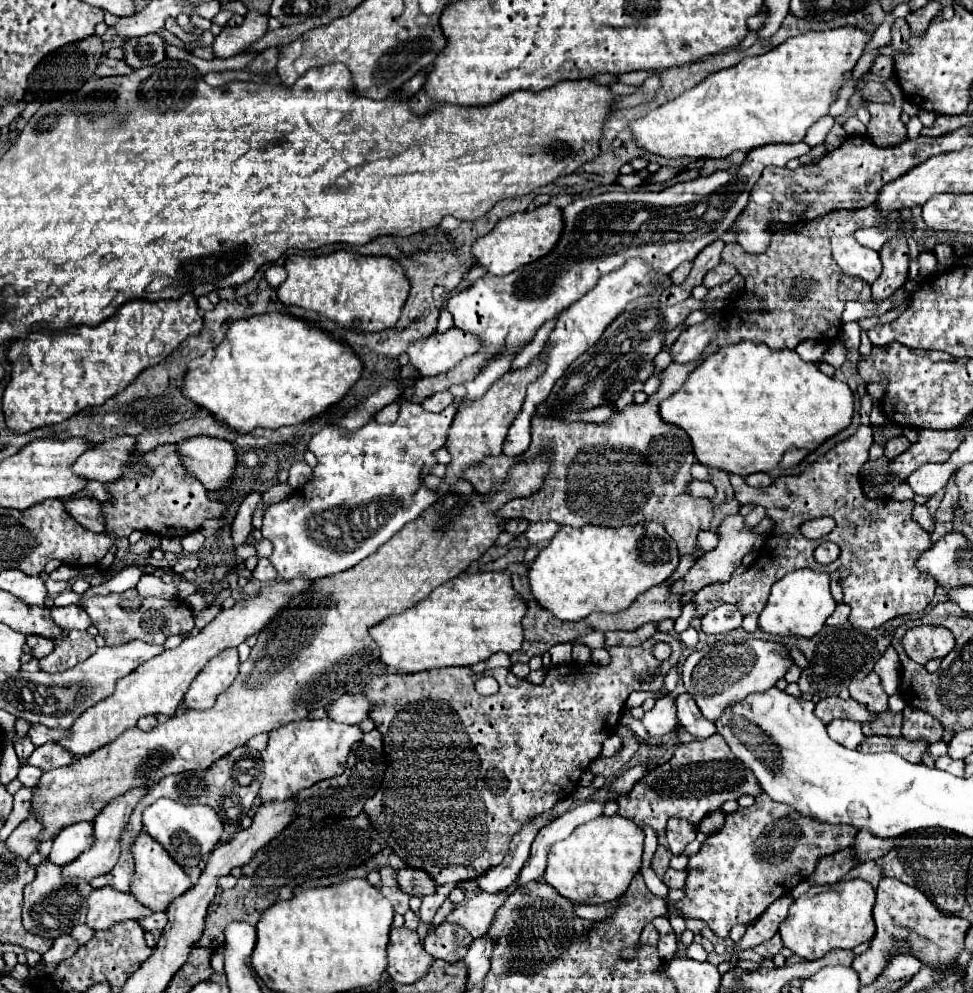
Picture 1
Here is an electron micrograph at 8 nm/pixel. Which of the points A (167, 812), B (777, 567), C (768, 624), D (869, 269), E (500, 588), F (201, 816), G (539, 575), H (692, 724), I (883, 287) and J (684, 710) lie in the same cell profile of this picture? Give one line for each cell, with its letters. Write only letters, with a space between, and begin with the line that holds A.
A F
B
C
D
E
G
H J
I

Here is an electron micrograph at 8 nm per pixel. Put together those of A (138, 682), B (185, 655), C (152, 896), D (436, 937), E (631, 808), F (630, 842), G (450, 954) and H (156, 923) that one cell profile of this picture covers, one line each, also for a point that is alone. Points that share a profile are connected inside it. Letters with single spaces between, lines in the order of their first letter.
A B
C
D G
E
F
H

